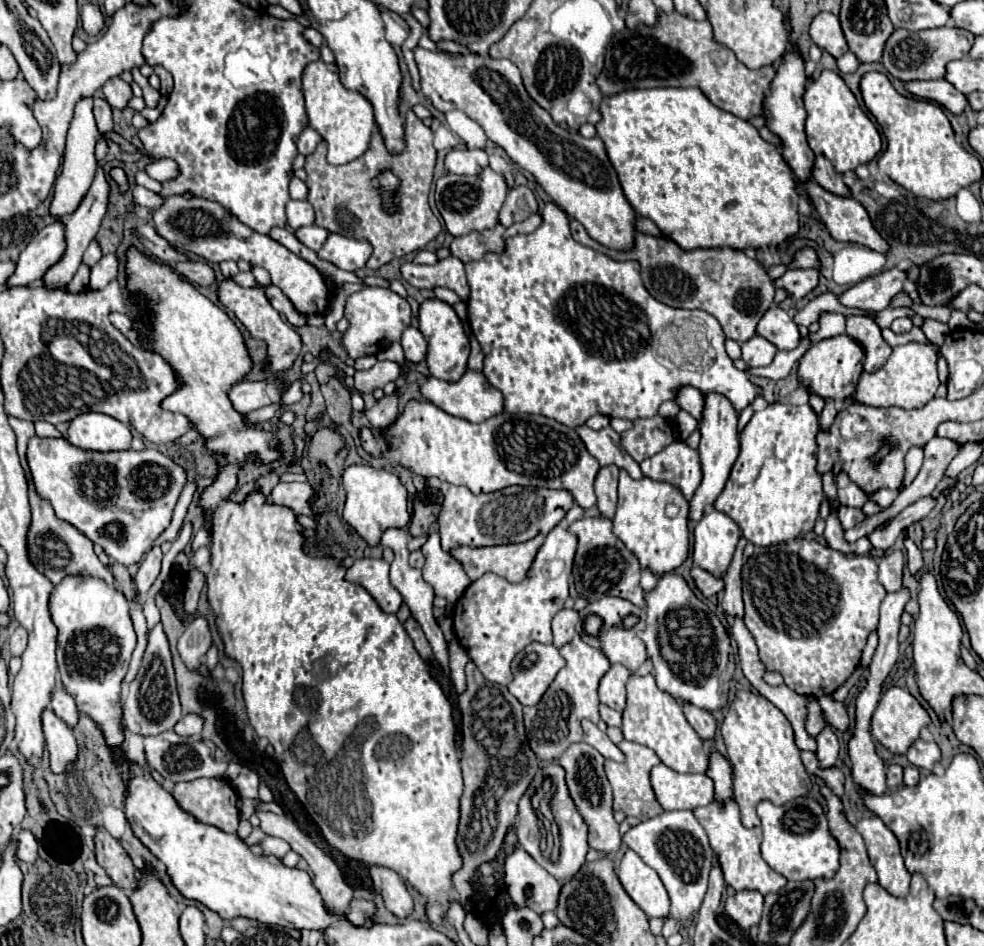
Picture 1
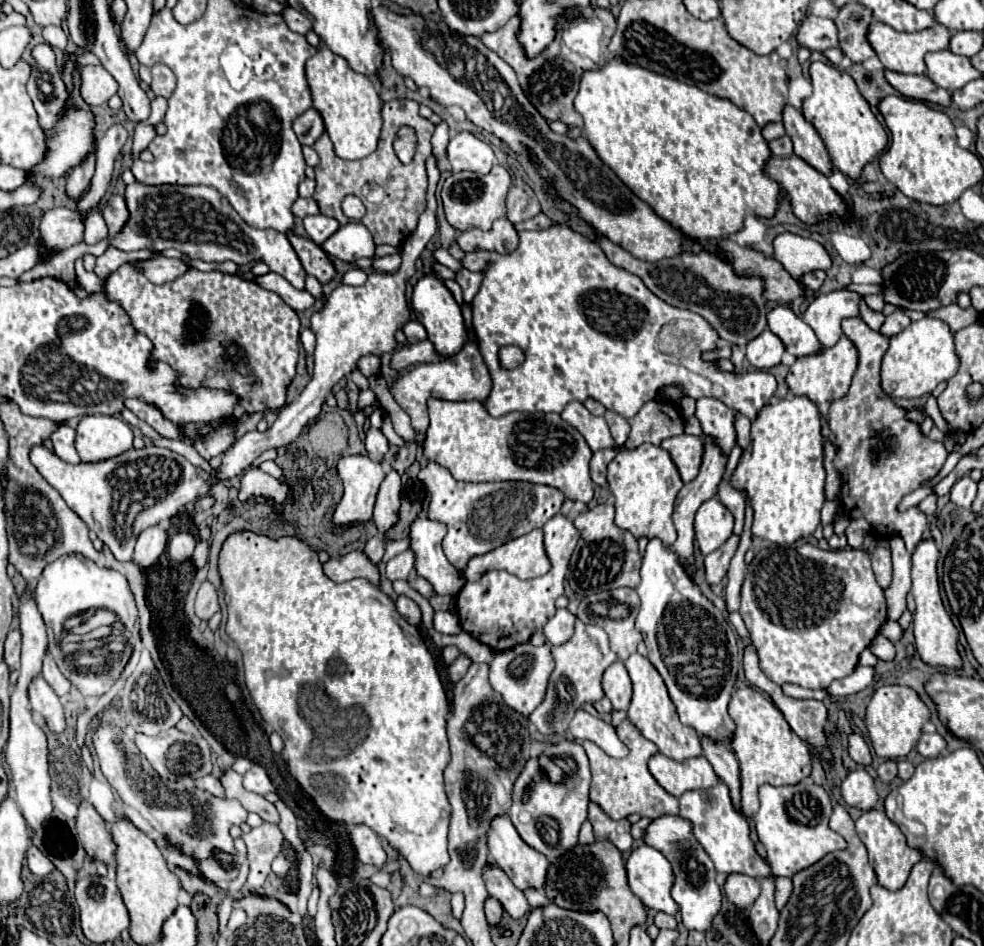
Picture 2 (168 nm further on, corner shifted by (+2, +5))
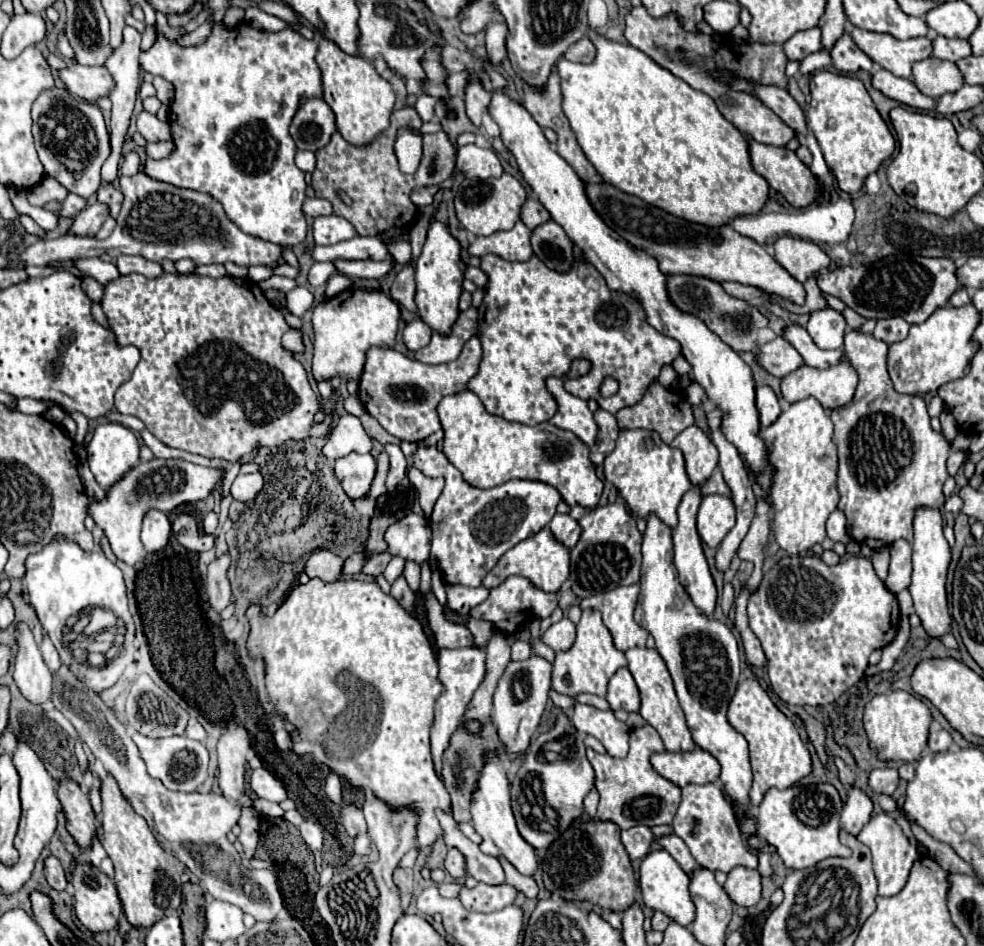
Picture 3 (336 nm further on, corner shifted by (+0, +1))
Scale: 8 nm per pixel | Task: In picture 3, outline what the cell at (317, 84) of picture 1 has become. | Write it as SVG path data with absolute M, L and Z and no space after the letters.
M325 37L319 41L317 63L321 67L323 99L337 117L337 131L345 141L353 145L371 143L381 131L389 127L389 115L395 105L395 93L389 81L377 73L371 61L363 59L361 55L349 55L341 51L333 41Z

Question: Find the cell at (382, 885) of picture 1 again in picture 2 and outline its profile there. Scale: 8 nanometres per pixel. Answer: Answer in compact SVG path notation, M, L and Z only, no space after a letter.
M357 825L351 829L351 841L355 845L357 857L361 863L365 865L375 865L375 867L383 867L385 865L385 849L381 845L381 839L365 825Z

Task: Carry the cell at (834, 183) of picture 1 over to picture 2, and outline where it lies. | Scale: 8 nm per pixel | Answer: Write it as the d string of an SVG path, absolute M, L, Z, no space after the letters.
M787 105L783 111L783 123L785 123L787 135L791 137L791 141L795 145L795 155L801 157L811 167L815 167L819 173L831 175L829 153L827 153L819 133L815 131L815 127L811 123L805 121L801 111Z

